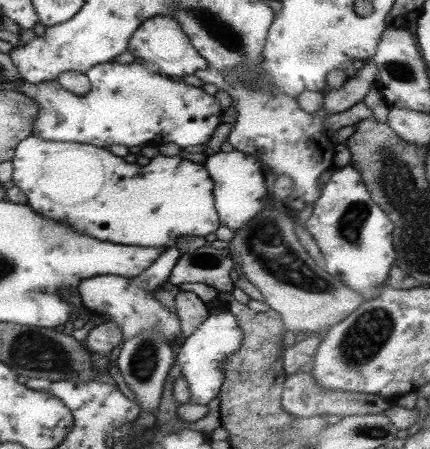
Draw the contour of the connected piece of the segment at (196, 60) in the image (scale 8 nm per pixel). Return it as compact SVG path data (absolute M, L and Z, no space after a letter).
M156 15L144 19L144 22L132 33L127 50L136 56L137 61L145 64L154 62L158 66L158 73L164 76L185 77L190 74L205 73L209 68L207 60L200 56L178 21L172 17Z

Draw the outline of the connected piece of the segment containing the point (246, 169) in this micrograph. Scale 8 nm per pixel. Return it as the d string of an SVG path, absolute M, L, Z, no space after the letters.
M234 149L218 151L207 157L206 170L213 180L215 209L222 225L238 232L247 222L270 205L276 176L269 172L269 166L258 157Z

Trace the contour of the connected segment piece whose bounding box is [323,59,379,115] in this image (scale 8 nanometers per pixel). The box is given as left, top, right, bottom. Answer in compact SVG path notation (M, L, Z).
M370 59L364 68L358 69L354 76L347 78L343 86L325 93L323 109L326 115L338 114L364 101L364 96L368 94L378 77L376 63Z

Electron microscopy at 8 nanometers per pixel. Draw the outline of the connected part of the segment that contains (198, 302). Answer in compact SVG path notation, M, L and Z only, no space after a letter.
M180 290L176 295L176 313L185 339L192 336L200 324L208 319L208 312L207 303L193 291Z

